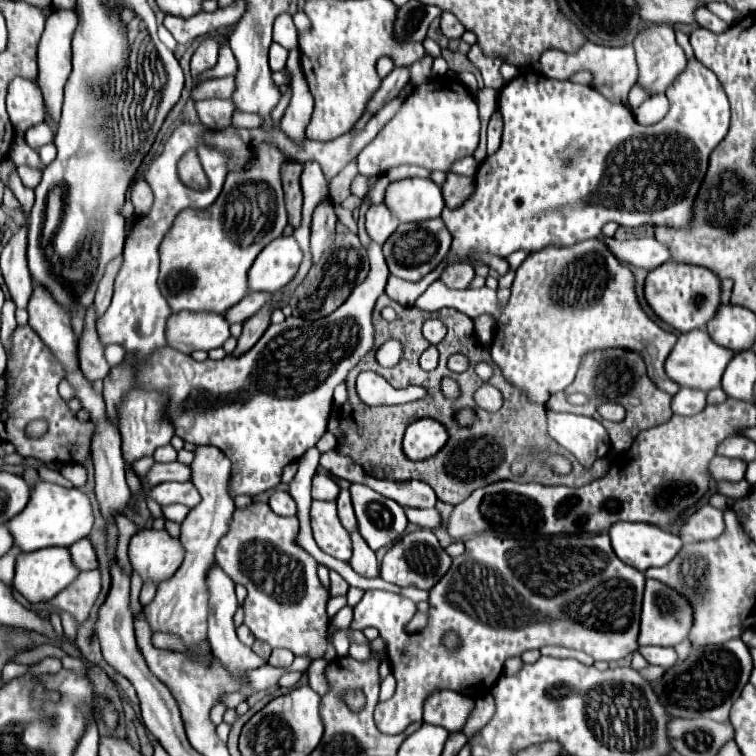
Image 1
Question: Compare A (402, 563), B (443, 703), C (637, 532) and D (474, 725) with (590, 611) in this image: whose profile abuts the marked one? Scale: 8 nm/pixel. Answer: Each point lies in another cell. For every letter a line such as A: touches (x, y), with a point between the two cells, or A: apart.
A: touches (442, 575)
B: touches (444, 689)
C: touches (620, 558)
D: touches (482, 695)

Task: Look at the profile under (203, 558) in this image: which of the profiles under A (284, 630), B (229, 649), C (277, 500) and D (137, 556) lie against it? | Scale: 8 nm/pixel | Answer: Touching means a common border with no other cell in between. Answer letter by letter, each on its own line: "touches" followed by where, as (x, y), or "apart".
A: touches (223, 536)
B: touches (207, 599)
C: apart
D: touches (180, 563)

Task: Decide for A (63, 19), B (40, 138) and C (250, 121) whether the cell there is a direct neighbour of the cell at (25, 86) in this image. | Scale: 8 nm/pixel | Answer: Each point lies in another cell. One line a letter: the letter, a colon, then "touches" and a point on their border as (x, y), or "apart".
A: touches (41, 95)
B: touches (33, 126)
C: apart

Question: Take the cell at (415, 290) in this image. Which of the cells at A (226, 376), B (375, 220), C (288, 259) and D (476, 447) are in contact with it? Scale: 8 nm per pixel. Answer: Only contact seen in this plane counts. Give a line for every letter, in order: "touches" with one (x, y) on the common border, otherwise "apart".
A: touches (386, 284)
B: apart
C: apart
D: touches (396, 301)

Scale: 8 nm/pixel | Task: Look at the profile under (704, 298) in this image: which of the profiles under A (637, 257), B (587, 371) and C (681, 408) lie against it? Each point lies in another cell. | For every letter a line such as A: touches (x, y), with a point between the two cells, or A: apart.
A: touches (660, 265)
B: apart
C: apart

